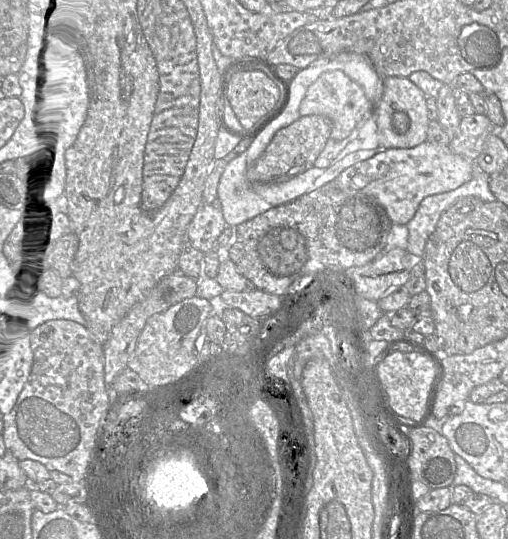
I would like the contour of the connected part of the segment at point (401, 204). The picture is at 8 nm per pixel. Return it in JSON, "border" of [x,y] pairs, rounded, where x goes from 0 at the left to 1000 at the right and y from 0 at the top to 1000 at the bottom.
{"border":[[[837,262],[811,275],[744,275],[738,288],[681,312],[657,336],[675,354],[734,365],[756,384],[772,416],[801,417],[837,365],[902,349],[929,330],[933,317],[935,299],[892,284],[884,269],[856,269]]]}

